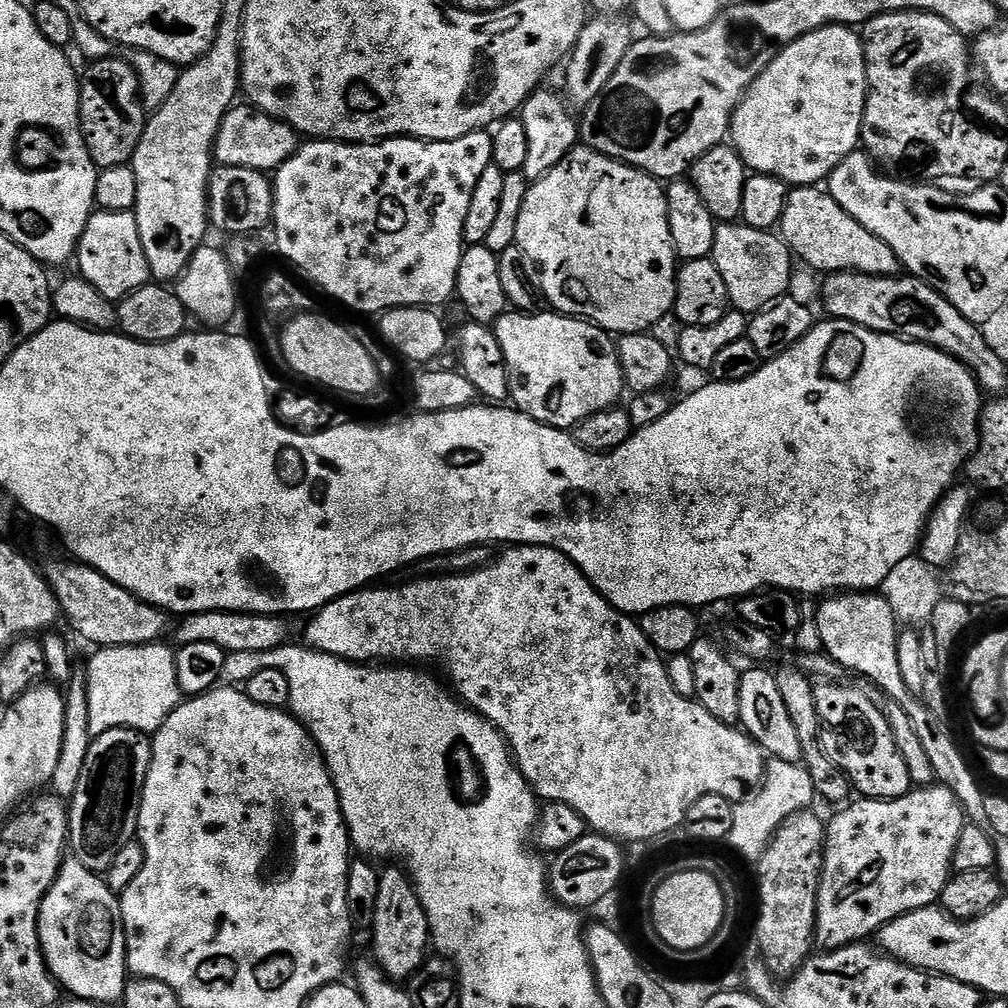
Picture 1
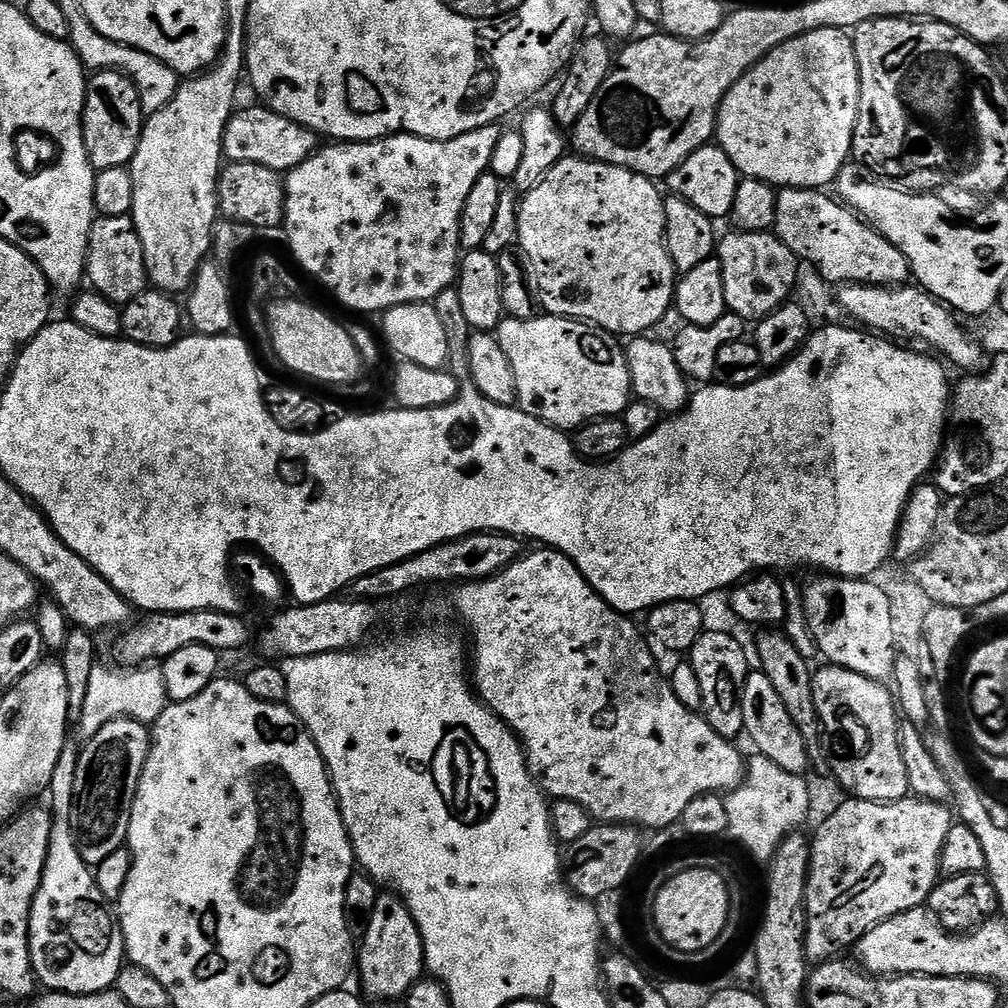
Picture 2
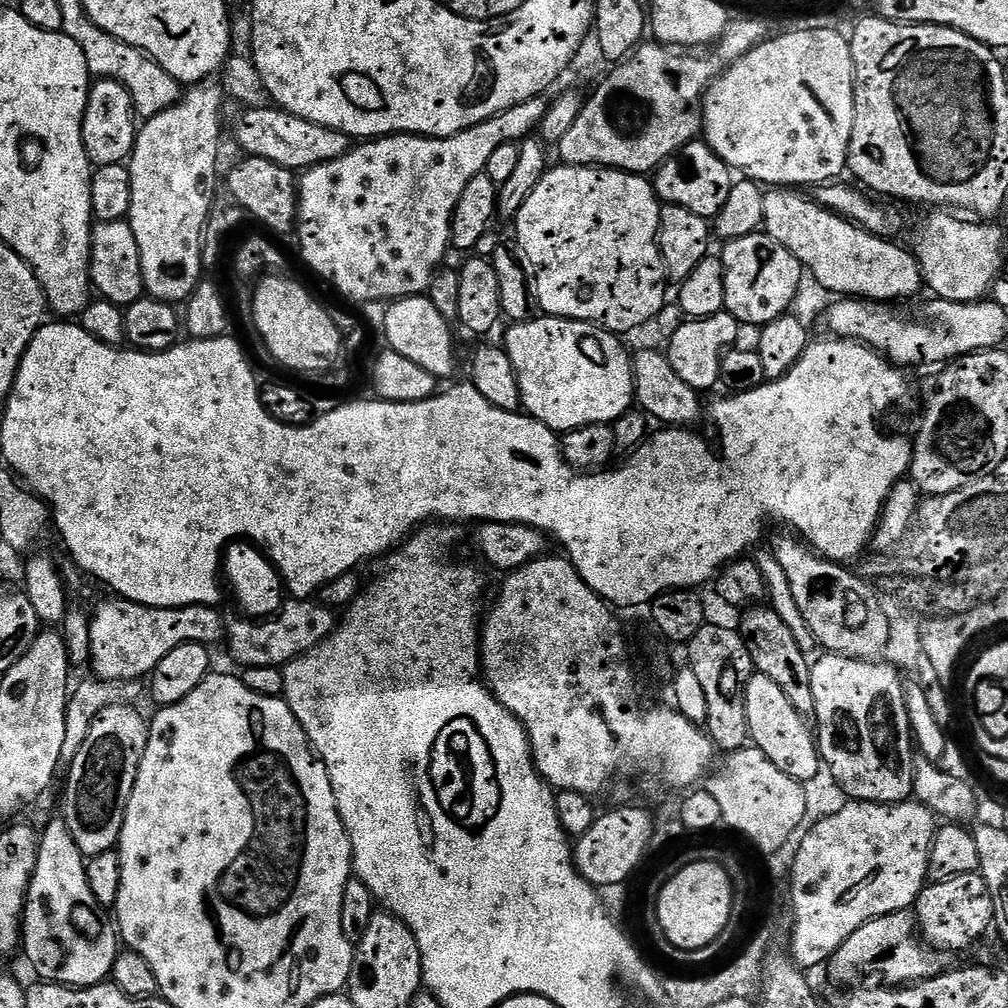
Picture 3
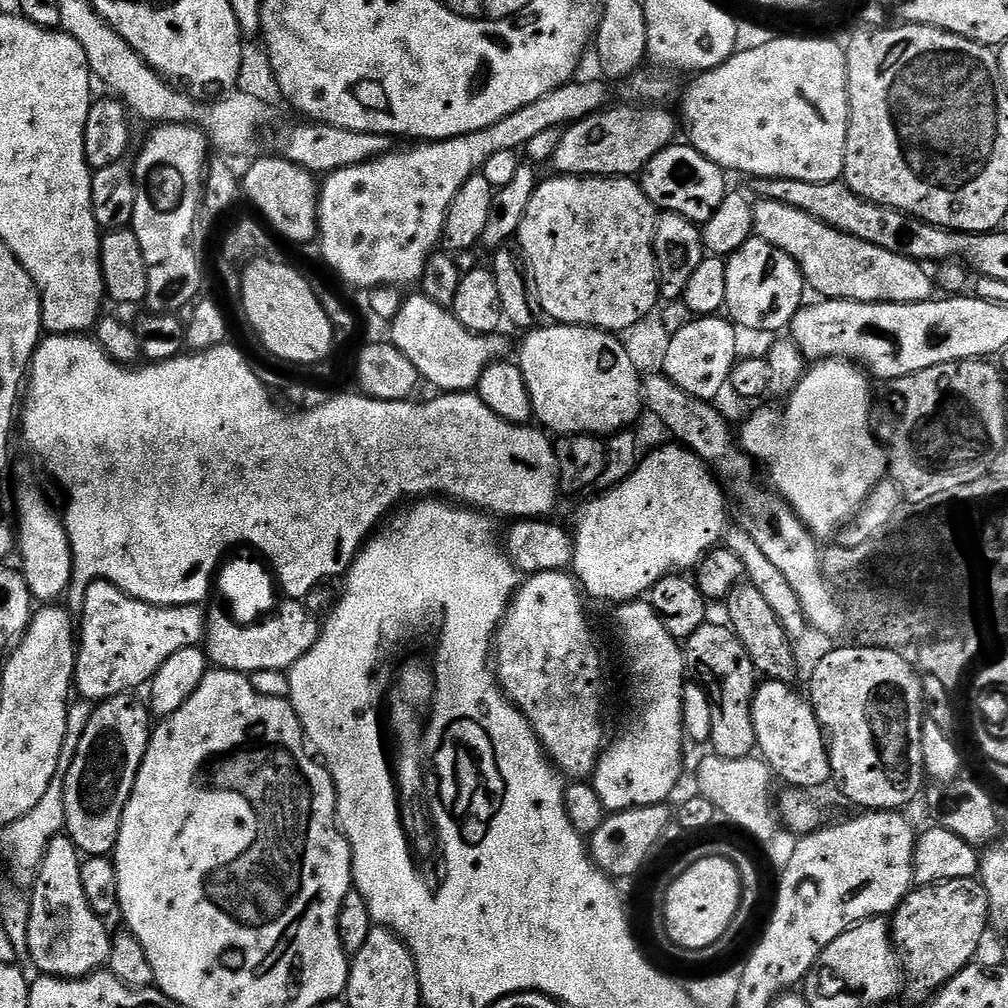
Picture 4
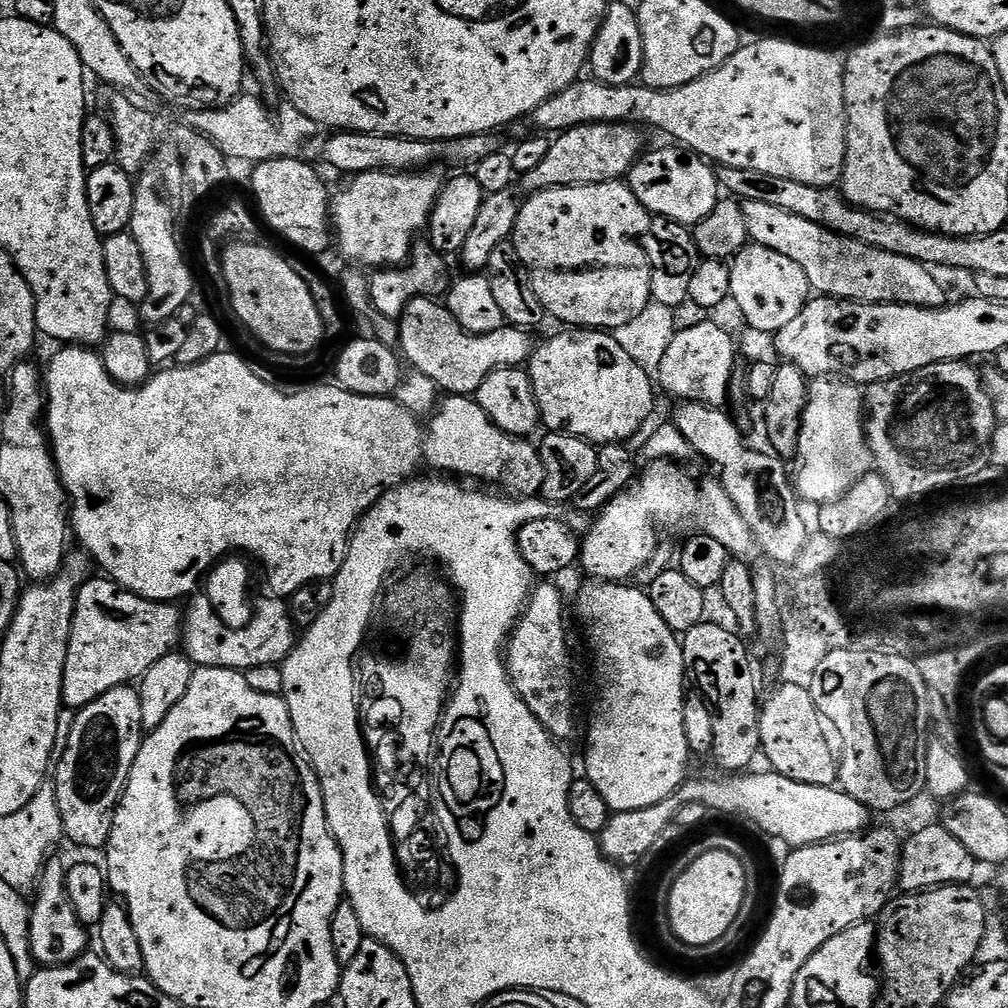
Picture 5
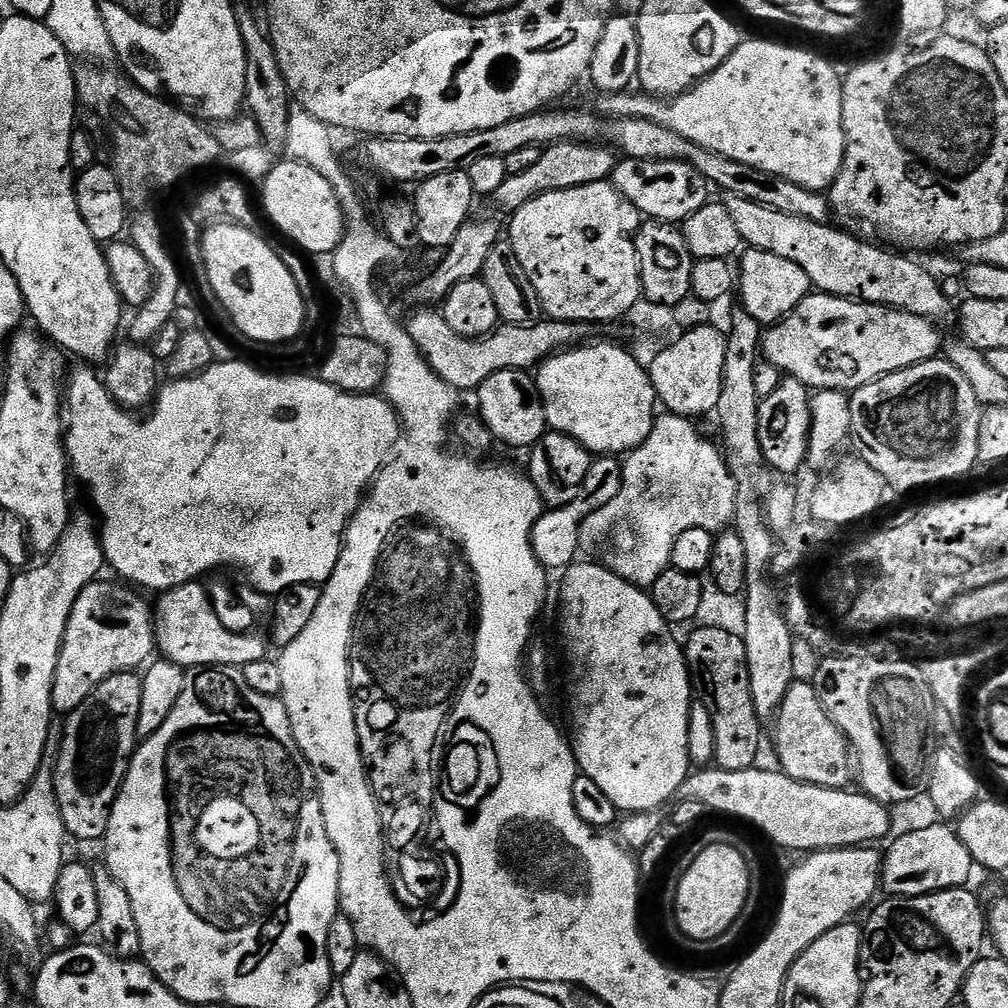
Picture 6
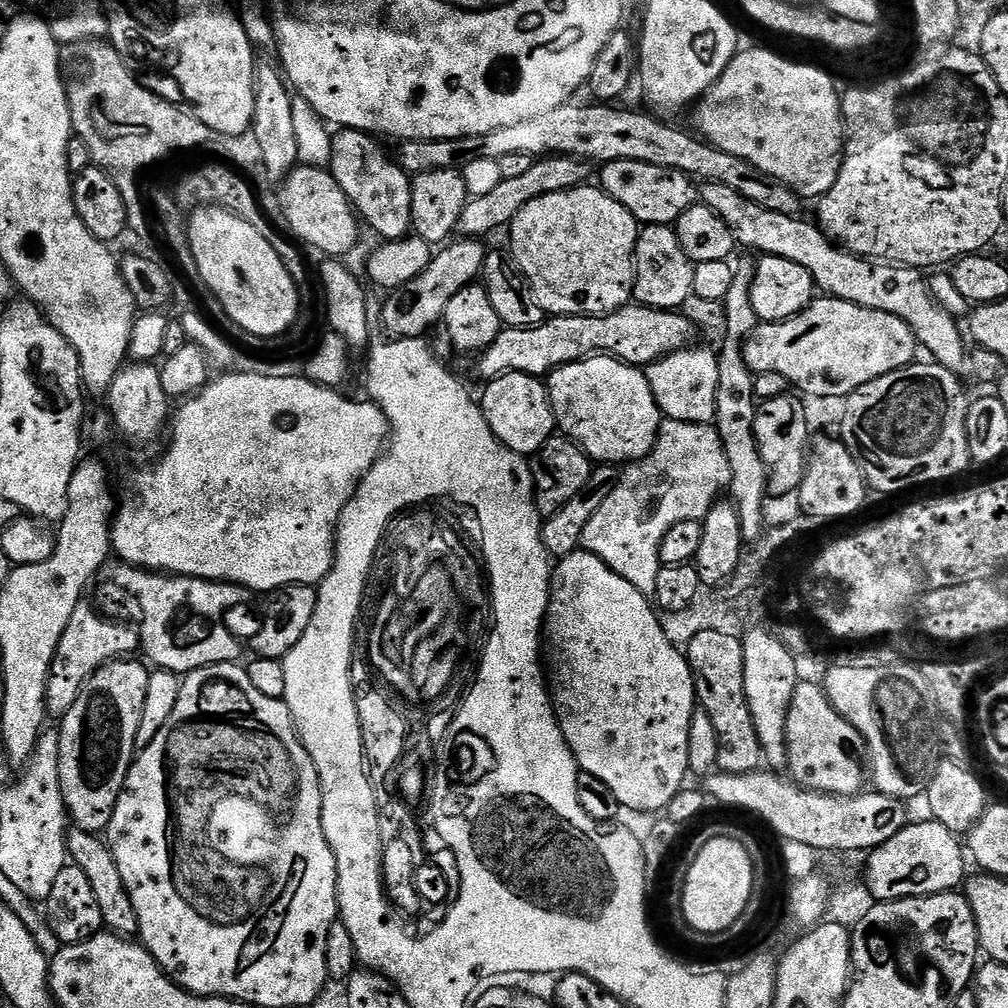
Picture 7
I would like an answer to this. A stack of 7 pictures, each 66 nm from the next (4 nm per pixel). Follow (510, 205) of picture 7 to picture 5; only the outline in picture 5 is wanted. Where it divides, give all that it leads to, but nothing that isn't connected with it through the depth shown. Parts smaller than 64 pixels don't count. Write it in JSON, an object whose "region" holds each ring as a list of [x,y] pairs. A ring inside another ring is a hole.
{"region":[[[627,122],[623,124],[583,124],[569,128],[552,140],[546,158],[542,158],[534,170],[523,173],[518,184],[525,188],[525,193],[535,194],[551,188],[578,186],[579,184],[597,184],[607,180],[620,180],[627,177],[635,160],[639,160],[646,145],[640,137],[641,129]]]}

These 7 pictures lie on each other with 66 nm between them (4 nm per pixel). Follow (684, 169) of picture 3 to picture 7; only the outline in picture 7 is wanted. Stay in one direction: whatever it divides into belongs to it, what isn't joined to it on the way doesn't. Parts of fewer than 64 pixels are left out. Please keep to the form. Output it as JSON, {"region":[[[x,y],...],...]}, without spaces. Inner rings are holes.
{"region":[[[609,160],[600,172],[599,187],[613,196],[641,224],[675,225],[676,220],[690,206],[697,203],[698,184],[695,179],[678,170],[666,166],[650,166],[650,162],[630,162],[629,160]]]}

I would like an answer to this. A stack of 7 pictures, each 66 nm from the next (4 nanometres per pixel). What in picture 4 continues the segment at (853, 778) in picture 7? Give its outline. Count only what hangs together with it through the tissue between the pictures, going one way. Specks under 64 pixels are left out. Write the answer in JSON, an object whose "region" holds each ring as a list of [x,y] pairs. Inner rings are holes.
{"region":[[[765,679],[752,696],[754,734],[759,755],[771,768],[777,781],[785,780],[792,790],[820,788],[832,780],[828,750],[829,741],[820,720],[807,699],[804,700],[783,680]]]}

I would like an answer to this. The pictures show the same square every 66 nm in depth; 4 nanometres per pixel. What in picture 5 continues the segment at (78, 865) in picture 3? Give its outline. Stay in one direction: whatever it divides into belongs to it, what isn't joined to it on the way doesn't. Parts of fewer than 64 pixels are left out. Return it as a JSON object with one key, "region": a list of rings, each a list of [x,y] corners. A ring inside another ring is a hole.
{"region":[[[49,859],[40,875],[39,885],[35,889],[30,922],[30,942],[34,959],[40,966],[68,964],[71,960],[85,955],[88,948],[89,929],[78,918],[74,906],[70,902],[70,894],[66,890],[68,868],[60,860]]]}

